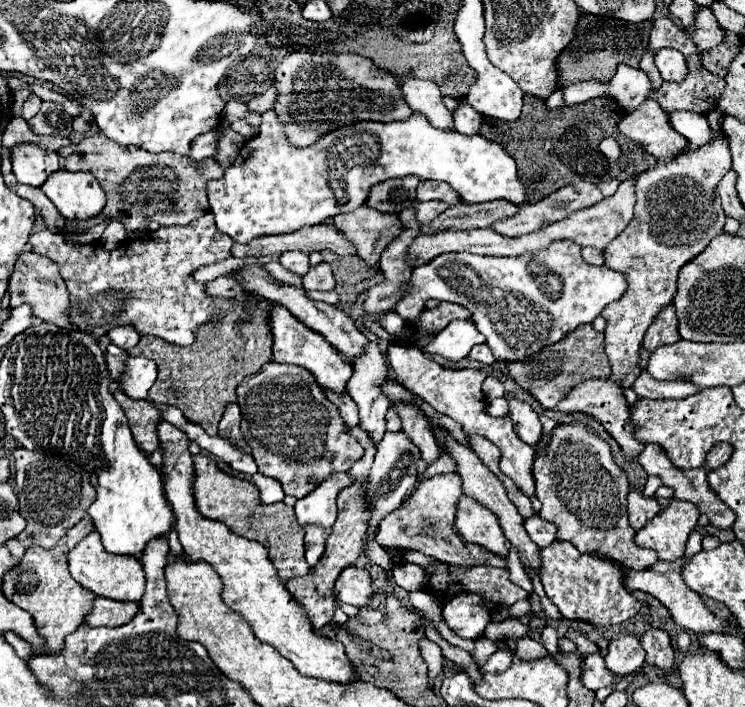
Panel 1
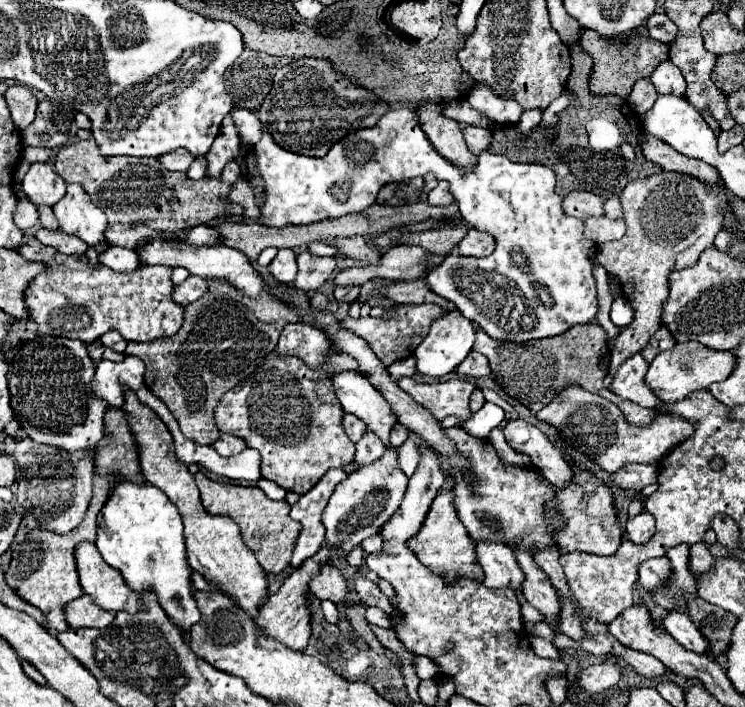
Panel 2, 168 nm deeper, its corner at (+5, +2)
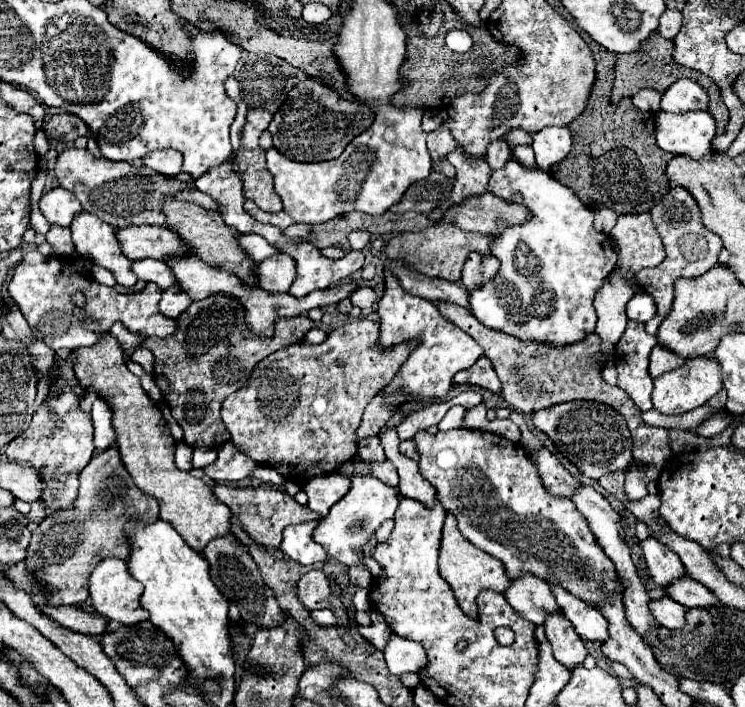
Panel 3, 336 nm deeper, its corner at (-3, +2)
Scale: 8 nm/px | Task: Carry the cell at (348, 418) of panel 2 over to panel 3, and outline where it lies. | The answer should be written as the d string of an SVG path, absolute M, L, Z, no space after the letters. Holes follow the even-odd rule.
M368 436L360 442L358 454L362 460L384 460L384 448L378 436Z

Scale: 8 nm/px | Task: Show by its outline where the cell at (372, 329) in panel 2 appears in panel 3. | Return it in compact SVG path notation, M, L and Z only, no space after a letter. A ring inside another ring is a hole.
M360 318L336 328L322 344L292 344L264 358L252 372L250 382L236 394L222 402L222 422L232 434L234 444L254 462L278 470L284 478L306 484L316 476L326 476L340 470L340 466L352 462L358 450L356 430L362 424L362 412L368 402L392 382L402 362L416 350L416 340L400 342L384 350L380 346L380 322Z

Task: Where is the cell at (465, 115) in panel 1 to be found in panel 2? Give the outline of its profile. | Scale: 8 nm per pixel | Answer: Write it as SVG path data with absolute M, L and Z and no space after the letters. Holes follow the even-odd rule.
M466 126L462 132L464 132L464 140L468 144L468 150L474 156L480 156L482 152L486 152L490 148L490 142L492 142L490 130L484 130L484 128L478 128L478 126Z

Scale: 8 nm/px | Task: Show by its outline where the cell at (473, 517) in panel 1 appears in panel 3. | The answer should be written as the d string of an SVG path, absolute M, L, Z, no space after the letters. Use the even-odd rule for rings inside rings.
M520 574L520 578L512 578L510 586L504 590L504 596L524 618L534 624L542 624L548 612L560 610L552 598L550 586L534 574Z

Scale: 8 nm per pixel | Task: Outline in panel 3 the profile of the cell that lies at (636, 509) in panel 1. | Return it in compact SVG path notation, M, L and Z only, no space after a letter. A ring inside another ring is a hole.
M648 536L640 540L640 548L644 552L650 576L658 586L666 586L666 582L672 582L680 576L684 576L684 566L680 558L662 542L658 542L654 536Z

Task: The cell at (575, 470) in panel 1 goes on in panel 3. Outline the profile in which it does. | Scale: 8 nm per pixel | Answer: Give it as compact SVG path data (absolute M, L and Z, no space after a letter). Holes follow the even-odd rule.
M682 576L676 578L674 582L670 582L666 586L666 596L670 596L672 600L680 602L686 608L696 608L696 606L712 606L712 604L720 604L716 600L716 596L712 596L712 592L706 590L706 586L702 586L700 582L692 580L690 576Z

